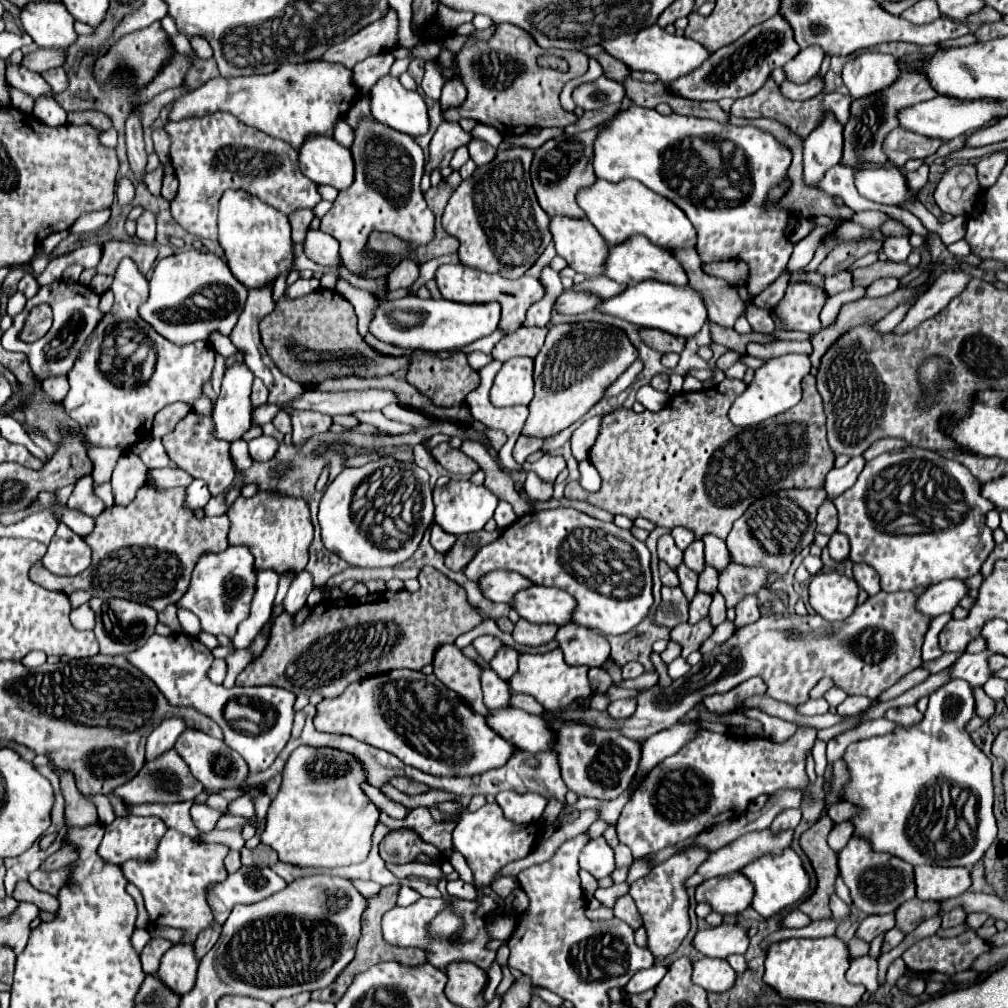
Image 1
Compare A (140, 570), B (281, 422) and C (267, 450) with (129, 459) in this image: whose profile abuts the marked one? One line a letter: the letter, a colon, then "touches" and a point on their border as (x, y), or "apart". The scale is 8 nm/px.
A: touches (132, 499)
B: apart
C: apart

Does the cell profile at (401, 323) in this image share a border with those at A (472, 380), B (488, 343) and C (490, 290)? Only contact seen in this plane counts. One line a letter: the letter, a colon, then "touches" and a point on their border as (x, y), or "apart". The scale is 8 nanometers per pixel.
A: touches (425, 351)
B: touches (474, 341)
C: touches (477, 303)

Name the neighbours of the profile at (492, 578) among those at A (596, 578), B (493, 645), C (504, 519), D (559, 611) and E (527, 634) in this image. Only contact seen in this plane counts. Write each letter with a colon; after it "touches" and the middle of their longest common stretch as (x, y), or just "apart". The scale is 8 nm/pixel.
A: touches (510, 570)
B: apart
C: apart
D: touches (519, 591)
E: apart

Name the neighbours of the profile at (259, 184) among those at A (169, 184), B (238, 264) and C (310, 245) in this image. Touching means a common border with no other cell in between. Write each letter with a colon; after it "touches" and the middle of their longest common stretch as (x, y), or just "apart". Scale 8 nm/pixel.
A: touches (178, 185)
B: touches (248, 192)
C: apart

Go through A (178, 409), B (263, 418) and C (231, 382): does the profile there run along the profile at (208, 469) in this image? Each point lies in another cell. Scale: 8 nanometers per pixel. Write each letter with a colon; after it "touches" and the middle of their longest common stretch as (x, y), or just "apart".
A: touches (176, 423)
B: apart
C: touches (214, 435)

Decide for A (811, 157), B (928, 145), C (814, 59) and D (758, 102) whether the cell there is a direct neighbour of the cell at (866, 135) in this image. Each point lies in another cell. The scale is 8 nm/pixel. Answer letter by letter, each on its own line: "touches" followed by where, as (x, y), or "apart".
A: touches (842, 143)
B: touches (883, 144)
C: apart
D: touches (849, 112)

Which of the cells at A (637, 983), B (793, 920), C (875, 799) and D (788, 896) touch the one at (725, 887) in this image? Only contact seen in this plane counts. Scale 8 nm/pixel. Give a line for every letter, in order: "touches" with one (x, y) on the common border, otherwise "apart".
A: apart
B: apart
C: apart
D: touches (751, 885)

